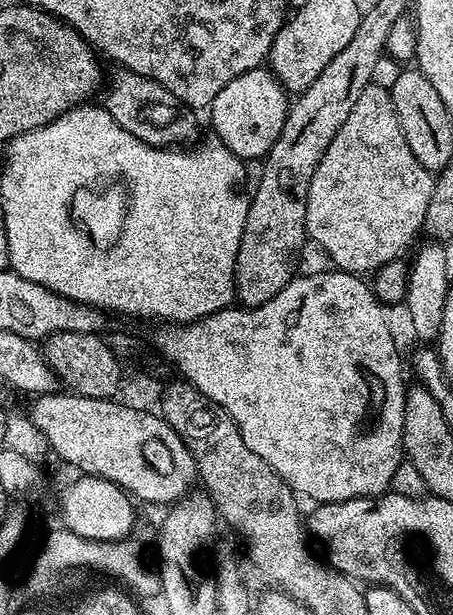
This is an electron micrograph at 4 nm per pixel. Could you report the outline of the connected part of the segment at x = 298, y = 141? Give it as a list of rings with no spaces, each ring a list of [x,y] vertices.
[[[358,23],[358,31],[354,31],[354,39],[326,63],[326,71],[310,83],[304,92],[299,94],[289,104],[286,123],[282,127],[282,135],[278,135],[278,143],[270,147],[267,157],[263,158],[262,166],[264,170],[260,173],[260,178],[256,181],[256,190],[251,190],[248,203],[248,214],[246,215],[246,227],[242,231],[242,243],[238,249],[238,259],[236,260],[236,301],[241,306],[251,307],[270,303],[282,287],[286,287],[297,276],[296,260],[300,257],[300,248],[306,242],[306,199],[310,191],[310,179],[322,163],[322,155],[326,155],[326,147],[338,135],[342,123],[346,123],[346,118],[350,116],[350,111],[354,103],[362,95],[362,91],[367,85],[373,84],[376,73],[376,64],[386,53],[389,29],[364,29],[364,25]]]

